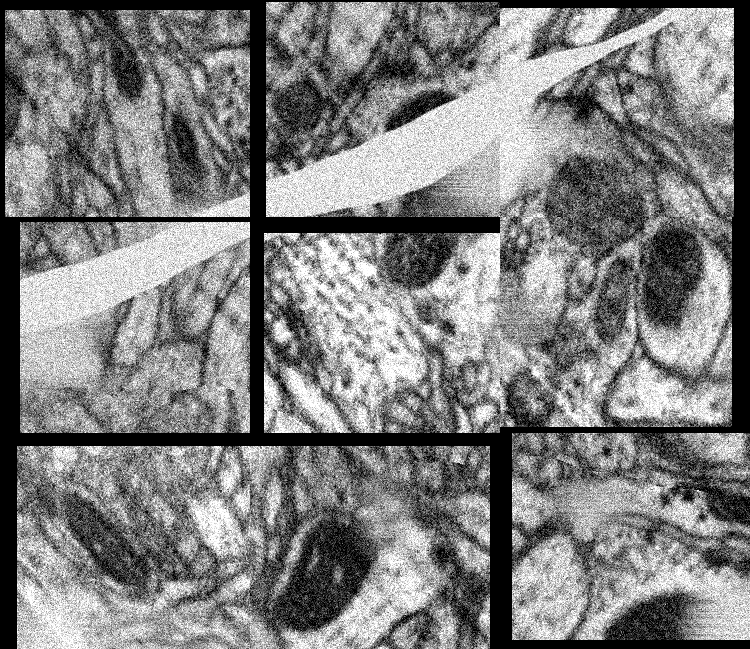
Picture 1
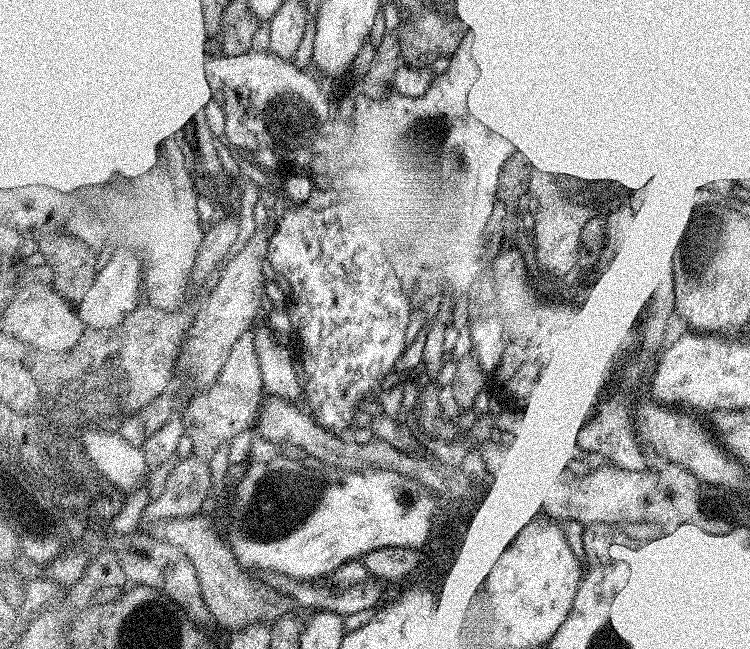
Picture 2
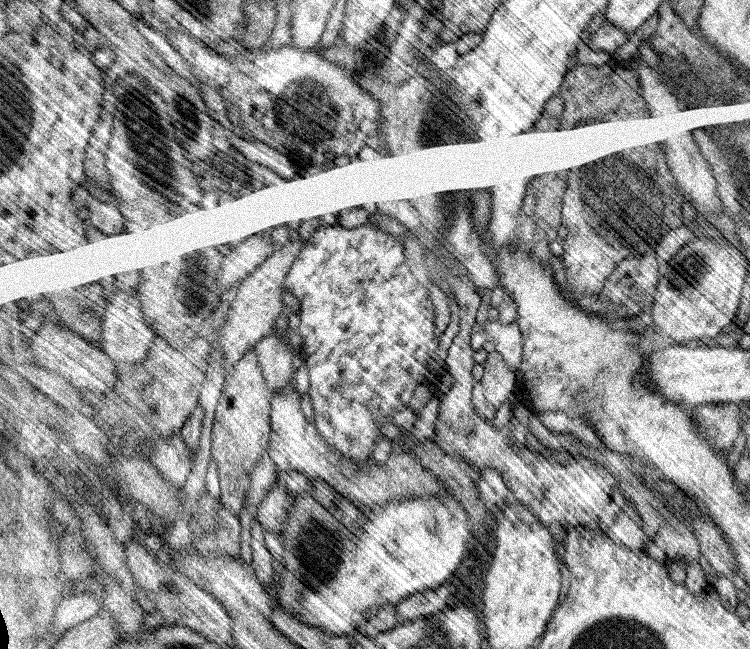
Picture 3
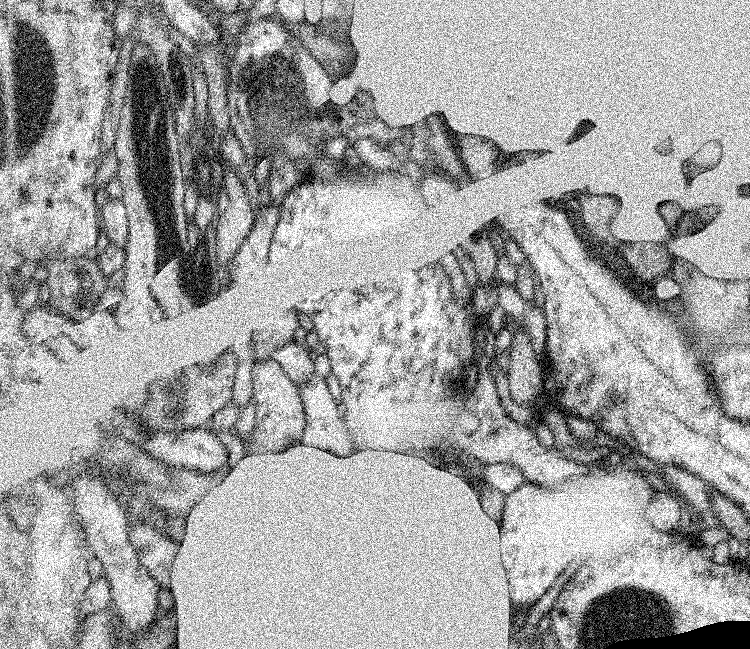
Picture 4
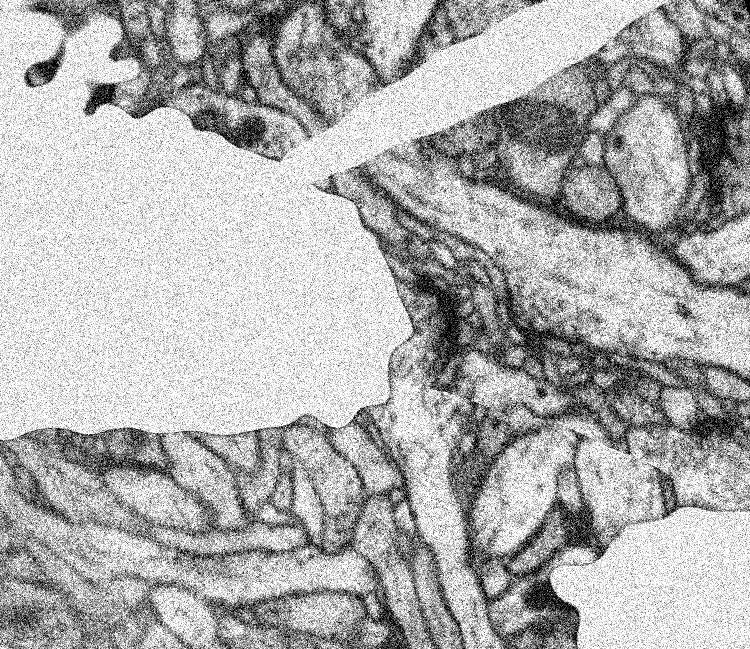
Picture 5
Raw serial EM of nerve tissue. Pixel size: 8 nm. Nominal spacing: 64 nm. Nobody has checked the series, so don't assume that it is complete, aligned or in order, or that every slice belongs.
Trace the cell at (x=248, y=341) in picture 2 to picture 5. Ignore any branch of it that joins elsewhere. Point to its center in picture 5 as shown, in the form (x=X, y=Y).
(x=340, y=483)

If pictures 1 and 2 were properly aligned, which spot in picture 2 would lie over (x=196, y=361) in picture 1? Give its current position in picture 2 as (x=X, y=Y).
(x=168, y=337)

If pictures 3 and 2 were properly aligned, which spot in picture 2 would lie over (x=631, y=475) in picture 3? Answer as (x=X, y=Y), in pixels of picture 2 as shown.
(x=663, y=483)

